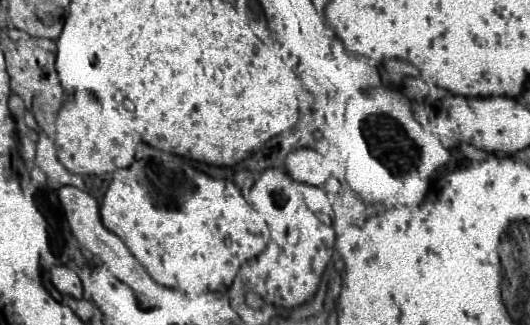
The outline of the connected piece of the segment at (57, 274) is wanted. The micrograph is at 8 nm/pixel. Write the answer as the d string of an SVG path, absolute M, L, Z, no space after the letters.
M53 267L47 271L47 279L63 293L73 299L83 299L83 283L79 275L69 267Z

